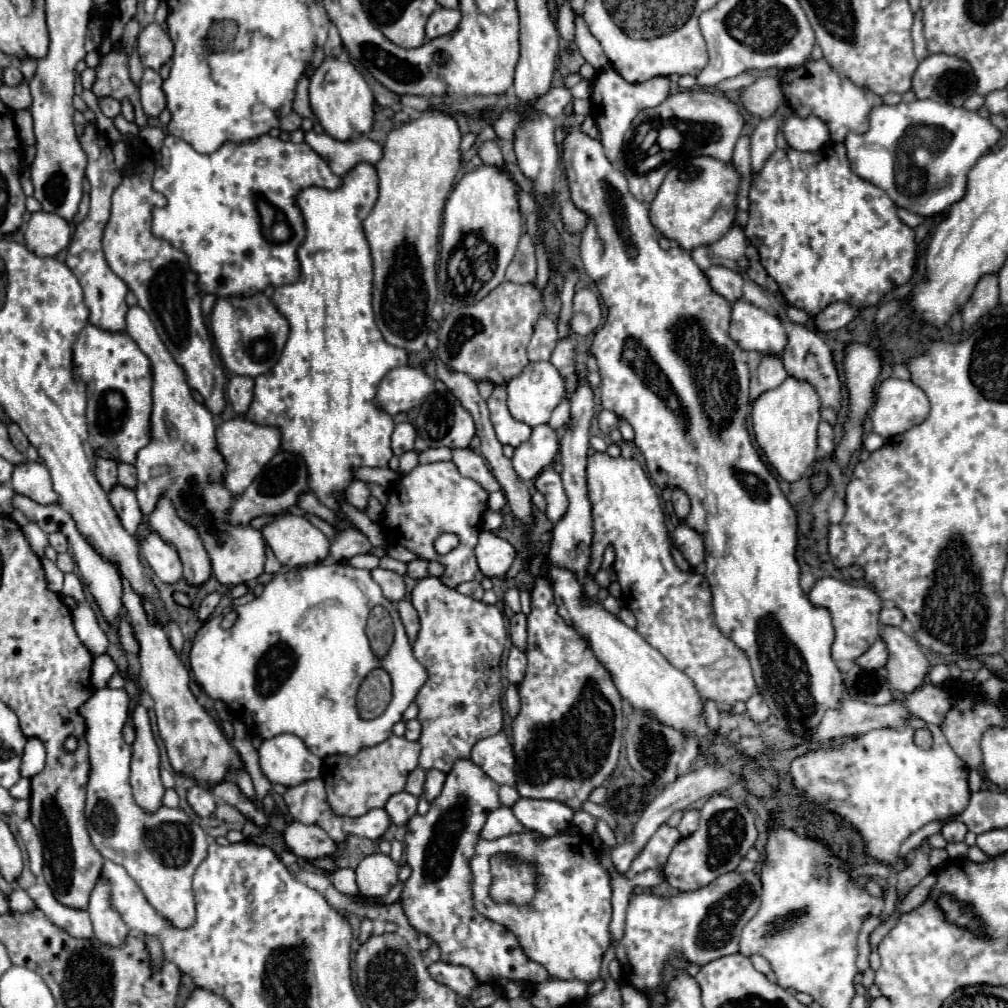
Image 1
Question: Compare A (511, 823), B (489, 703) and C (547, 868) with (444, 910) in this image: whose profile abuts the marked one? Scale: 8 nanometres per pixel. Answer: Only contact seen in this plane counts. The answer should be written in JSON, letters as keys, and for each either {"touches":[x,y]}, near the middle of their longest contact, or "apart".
{"A":{"touches":[486,820]},"B":{"touches":[455,761]},"C":{"touches":[500,922]}}

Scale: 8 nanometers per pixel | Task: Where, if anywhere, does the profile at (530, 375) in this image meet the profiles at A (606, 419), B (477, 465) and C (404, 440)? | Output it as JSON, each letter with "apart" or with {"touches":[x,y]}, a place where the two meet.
{"A":"apart","B":"apart","C":"apart"}

